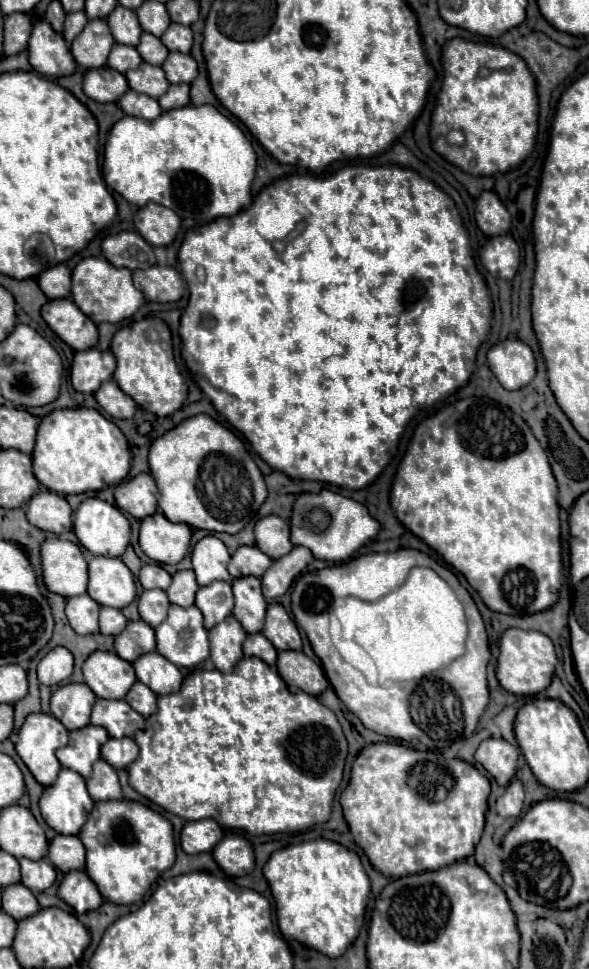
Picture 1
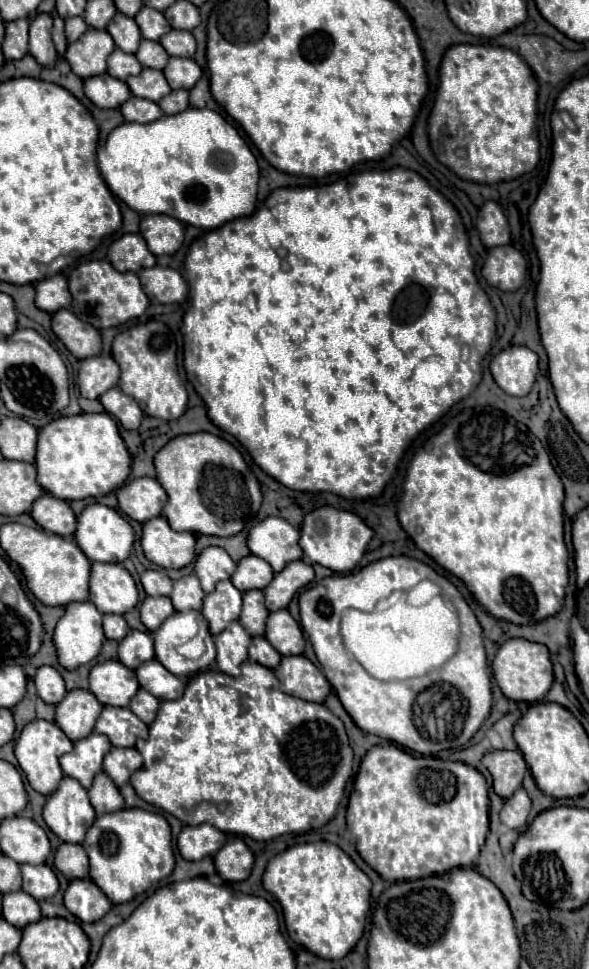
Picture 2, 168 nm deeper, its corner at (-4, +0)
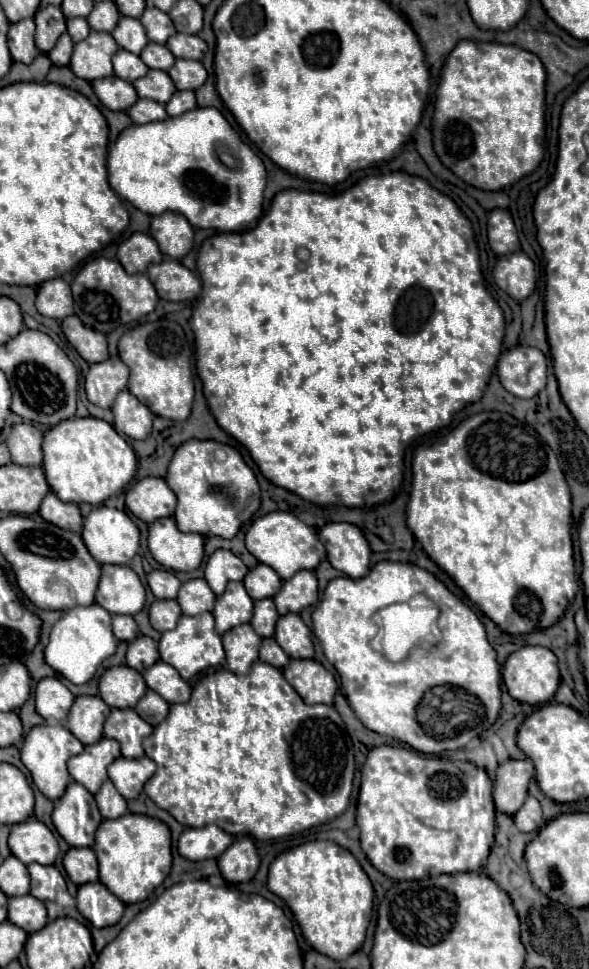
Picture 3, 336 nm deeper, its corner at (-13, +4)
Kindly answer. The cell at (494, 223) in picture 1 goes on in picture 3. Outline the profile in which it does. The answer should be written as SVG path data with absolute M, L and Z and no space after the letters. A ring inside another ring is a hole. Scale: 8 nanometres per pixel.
M493 209L489 213L489 245L497 255L513 253L519 249L517 229L505 209Z

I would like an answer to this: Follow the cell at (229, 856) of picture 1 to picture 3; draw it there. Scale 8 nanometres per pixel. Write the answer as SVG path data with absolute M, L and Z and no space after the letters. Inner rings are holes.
M237 837L231 847L217 859L221 875L229 883L249 881L259 867L259 855L251 837Z

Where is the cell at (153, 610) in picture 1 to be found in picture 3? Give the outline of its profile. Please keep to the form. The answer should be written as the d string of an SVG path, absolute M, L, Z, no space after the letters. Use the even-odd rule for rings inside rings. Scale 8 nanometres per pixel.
M157 599L149 607L149 621L161 633L173 629L179 617L181 617L181 609L175 599Z

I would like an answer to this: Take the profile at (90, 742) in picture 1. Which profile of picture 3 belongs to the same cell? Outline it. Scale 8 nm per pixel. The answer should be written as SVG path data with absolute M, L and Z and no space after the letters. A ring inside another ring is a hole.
M99 739L95 745L87 745L83 753L67 761L71 777L87 787L91 793L99 791L99 785L107 779L107 767L113 759L121 757L119 743L115 739Z

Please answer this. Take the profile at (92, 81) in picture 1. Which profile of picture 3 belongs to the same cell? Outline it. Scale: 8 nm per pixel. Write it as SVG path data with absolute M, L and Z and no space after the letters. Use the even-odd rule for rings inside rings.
M115 75L95 79L93 91L99 97L99 101L111 111L127 111L139 99L133 85Z

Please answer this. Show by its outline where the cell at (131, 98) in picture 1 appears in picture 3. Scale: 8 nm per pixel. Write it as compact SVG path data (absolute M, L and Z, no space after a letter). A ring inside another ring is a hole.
M139 99L129 111L129 117L135 123L151 123L151 121L163 121L167 117L165 105L151 101L151 99Z

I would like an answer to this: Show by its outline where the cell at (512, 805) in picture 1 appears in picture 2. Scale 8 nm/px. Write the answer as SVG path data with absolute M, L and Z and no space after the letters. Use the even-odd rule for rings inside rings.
M518 789L518 791L514 793L514 797L506 799L504 809L500 811L500 821L502 821L506 827L510 827L510 829L520 829L520 827L524 827L526 821L528 821L530 807L532 807L532 803L530 803L526 791L524 791L524 789Z

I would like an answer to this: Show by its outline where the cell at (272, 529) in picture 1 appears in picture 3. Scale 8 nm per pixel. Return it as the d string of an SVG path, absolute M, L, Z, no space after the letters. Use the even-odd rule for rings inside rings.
M273 511L255 519L245 535L245 545L259 563L267 563L269 567L273 567L281 579L293 577L299 569L315 569L319 561L325 559L325 547L319 541L317 531L285 511Z

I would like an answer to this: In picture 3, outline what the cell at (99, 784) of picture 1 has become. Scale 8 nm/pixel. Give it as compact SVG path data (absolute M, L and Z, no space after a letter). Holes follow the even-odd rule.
M109 779L101 785L99 793L95 793L95 799L97 799L99 811L103 813L105 819L117 819L127 813L125 797L115 789L113 781L109 781Z

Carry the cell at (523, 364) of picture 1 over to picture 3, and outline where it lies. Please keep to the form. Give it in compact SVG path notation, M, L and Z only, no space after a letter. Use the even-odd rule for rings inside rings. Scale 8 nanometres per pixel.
M519 345L503 351L499 357L497 373L501 385L515 397L529 399L545 389L547 363L537 347Z

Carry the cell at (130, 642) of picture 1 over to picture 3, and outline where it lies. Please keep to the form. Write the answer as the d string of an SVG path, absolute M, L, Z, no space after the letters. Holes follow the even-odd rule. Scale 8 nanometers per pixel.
M139 635L135 641L129 643L129 649L127 649L127 665L129 667L133 667L141 673L157 661L159 661L159 651L157 651L157 643L151 637Z

